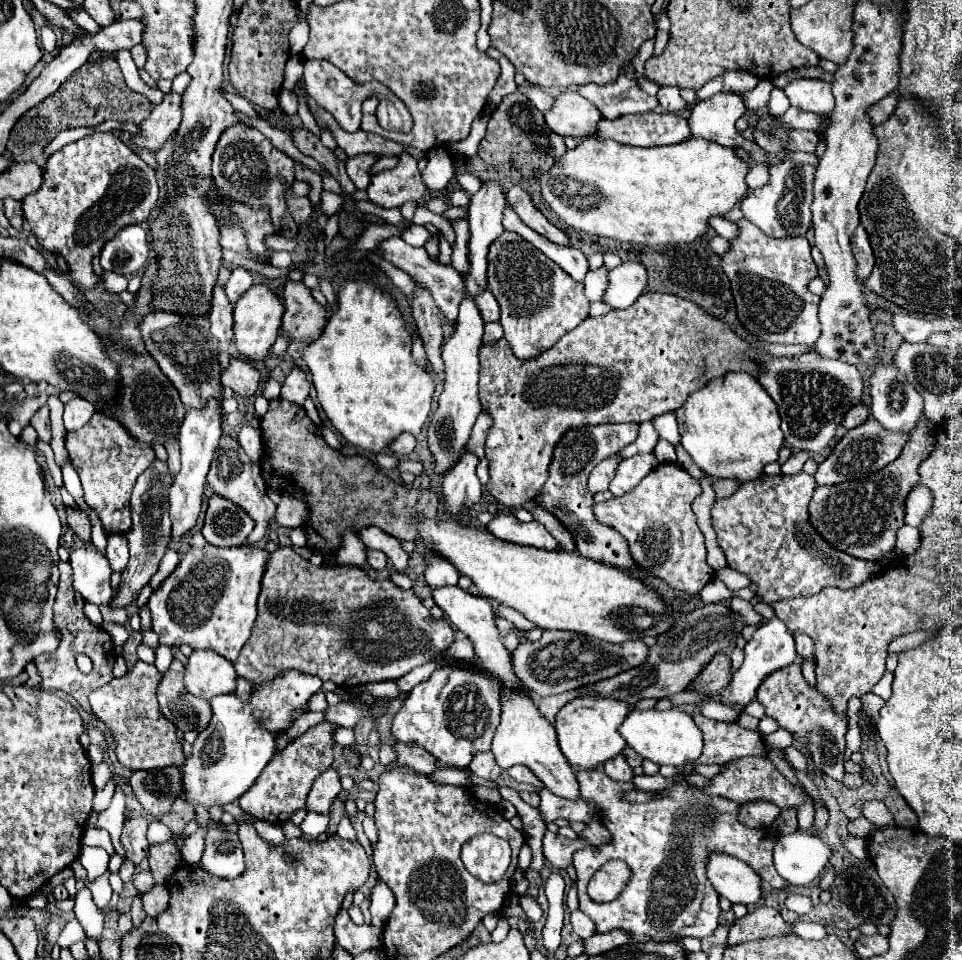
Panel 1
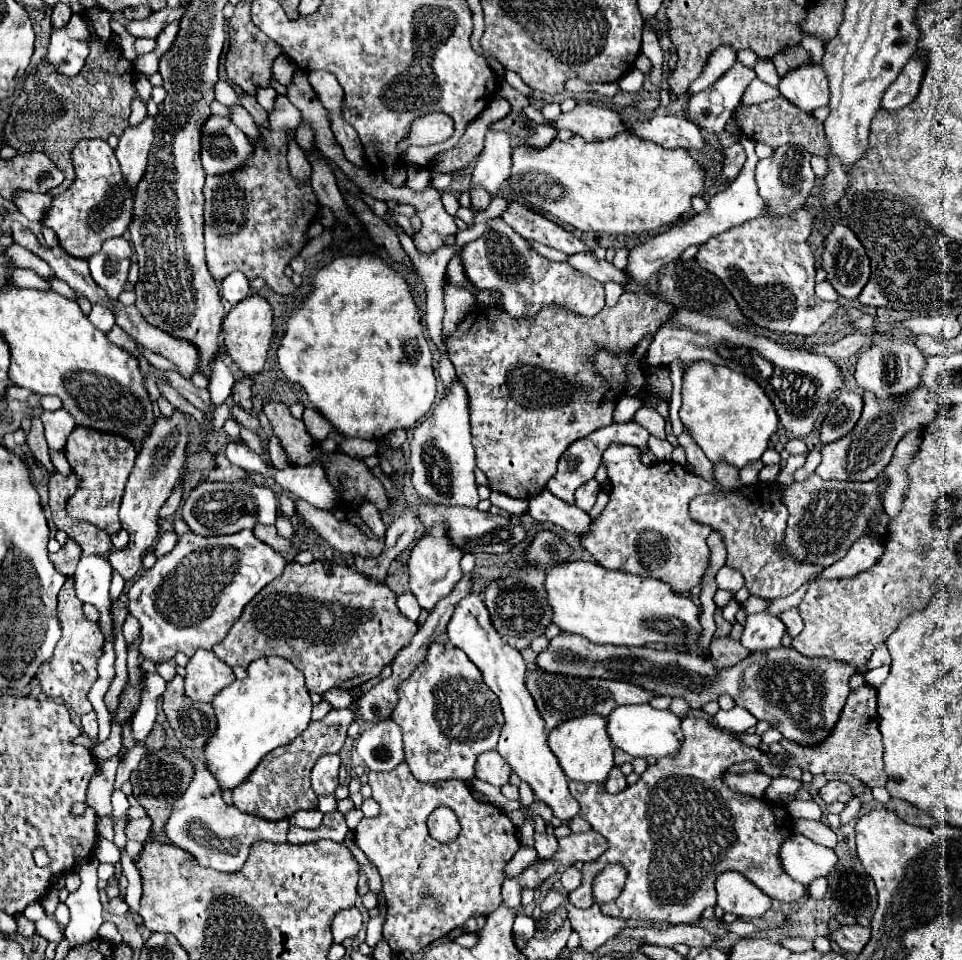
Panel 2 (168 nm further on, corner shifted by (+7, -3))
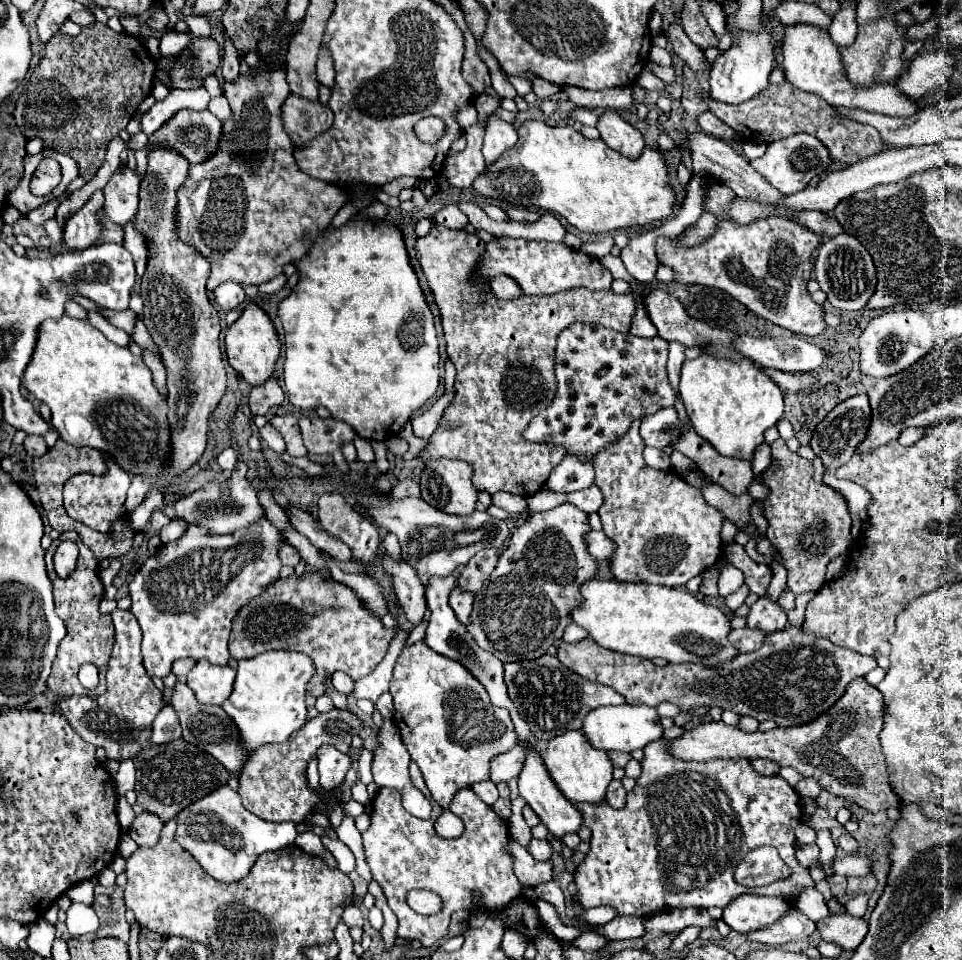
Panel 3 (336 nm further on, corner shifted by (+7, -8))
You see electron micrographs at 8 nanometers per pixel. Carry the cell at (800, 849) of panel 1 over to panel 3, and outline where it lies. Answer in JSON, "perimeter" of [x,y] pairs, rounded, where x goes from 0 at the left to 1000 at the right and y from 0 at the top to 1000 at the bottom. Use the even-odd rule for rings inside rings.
{"perimeter":[[[878,891],[878,893],[868,893],[866,895],[866,909],[868,911],[889,911],[889,914],[895,914],[895,911],[901,911],[905,909],[905,897],[901,893],[895,893],[895,891]]]}

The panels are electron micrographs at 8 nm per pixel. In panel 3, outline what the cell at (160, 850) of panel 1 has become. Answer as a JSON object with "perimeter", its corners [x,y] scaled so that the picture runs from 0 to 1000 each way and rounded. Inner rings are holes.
{"perimeter":[[[190,770],[149,780],[140,789],[140,799],[142,839],[163,849],[167,855],[178,855],[188,843],[209,832],[213,826],[234,818],[238,811],[238,803],[228,793],[221,793],[221,789],[217,789],[213,782],[192,774]]]}

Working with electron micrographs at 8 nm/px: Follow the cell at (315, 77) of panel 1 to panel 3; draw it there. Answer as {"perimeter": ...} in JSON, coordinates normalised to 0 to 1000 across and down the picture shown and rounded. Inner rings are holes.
{"perimeter":[[[334,57],[330,61],[330,84],[334,89],[338,89],[340,93],[348,91],[348,74],[346,74],[346,66],[342,64],[340,57]]]}

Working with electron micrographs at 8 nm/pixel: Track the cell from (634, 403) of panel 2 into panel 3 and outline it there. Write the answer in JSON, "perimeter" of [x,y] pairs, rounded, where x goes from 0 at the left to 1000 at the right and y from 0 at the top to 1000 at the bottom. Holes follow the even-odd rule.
{"perimeter":[[[658,439],[654,449],[646,453],[637,464],[625,468],[616,476],[619,486],[619,503],[625,507],[629,516],[629,524],[623,530],[623,539],[627,545],[629,557],[639,566],[639,574],[633,580],[633,593],[643,605],[670,605],[685,607],[693,611],[710,611],[716,603],[731,597],[739,591],[749,578],[749,561],[747,553],[754,543],[754,536],[735,526],[729,511],[708,499],[700,489],[683,491],[670,484],[668,480],[668,459],[664,455],[666,439]]]}

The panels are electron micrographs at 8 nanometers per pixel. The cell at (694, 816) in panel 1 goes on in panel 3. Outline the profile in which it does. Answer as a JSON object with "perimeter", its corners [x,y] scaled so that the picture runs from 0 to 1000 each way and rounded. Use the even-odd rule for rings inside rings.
{"perimeter":[[[693,770],[673,776],[668,782],[668,803],[660,820],[652,826],[648,843],[639,843],[631,834],[600,839],[606,857],[616,866],[612,876],[614,884],[600,903],[596,916],[600,922],[598,941],[608,949],[616,945],[637,945],[641,953],[660,953],[668,957],[691,945],[754,945],[762,934],[772,930],[824,939],[839,924],[847,924],[841,905],[828,899],[824,882],[824,866],[835,849],[833,830],[812,807],[791,807],[781,799],[779,791],[739,791],[733,795],[708,793],[695,784]],[[791,880],[804,880],[810,886],[810,893],[820,901],[822,911],[795,924],[772,924],[762,916],[762,907],[779,886]]]}

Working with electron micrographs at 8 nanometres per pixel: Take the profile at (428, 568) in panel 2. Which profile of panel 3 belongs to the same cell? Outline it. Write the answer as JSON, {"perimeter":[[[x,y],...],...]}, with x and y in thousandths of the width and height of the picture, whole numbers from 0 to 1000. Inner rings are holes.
{"perimeter":[[[452,599],[452,601],[446,603],[446,607],[444,607],[444,611],[442,611],[444,634],[448,636],[446,653],[444,653],[444,659],[442,659],[442,670],[444,670],[450,678],[454,678],[454,680],[458,680],[458,682],[463,682],[463,684],[467,684],[467,686],[471,686],[471,689],[481,691],[481,695],[488,697],[488,699],[504,714],[504,718],[506,718],[510,730],[512,730],[512,734],[529,739],[531,751],[533,751],[535,759],[548,757],[548,755],[542,751],[542,747],[540,747],[540,743],[537,743],[537,736],[533,734],[533,730],[531,730],[529,724],[527,724],[527,716],[525,716],[525,709],[523,709],[523,691],[517,689],[517,684],[512,684],[510,680],[504,680],[504,678],[492,668],[490,659],[475,647],[475,643],[473,643],[473,639],[471,639],[471,634],[469,634],[469,630],[467,630],[467,620],[469,620],[469,616],[471,616],[471,611],[473,611],[473,605],[475,605],[473,599],[465,599],[465,601],[454,601],[454,599]]]}

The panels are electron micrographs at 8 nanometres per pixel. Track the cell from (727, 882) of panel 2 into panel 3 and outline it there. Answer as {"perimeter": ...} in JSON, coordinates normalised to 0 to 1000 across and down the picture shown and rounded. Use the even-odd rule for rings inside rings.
{"perimeter":[[[768,932],[752,947],[752,959],[762,970],[783,970],[806,961],[822,945],[816,936],[791,934],[791,932]]]}

